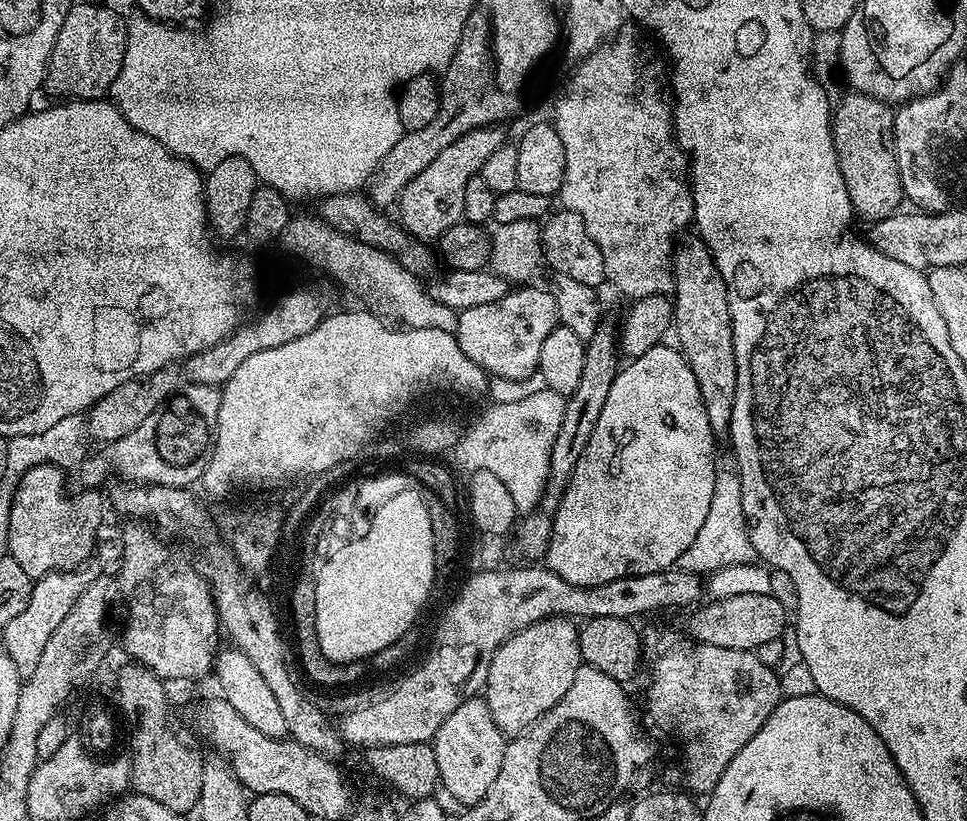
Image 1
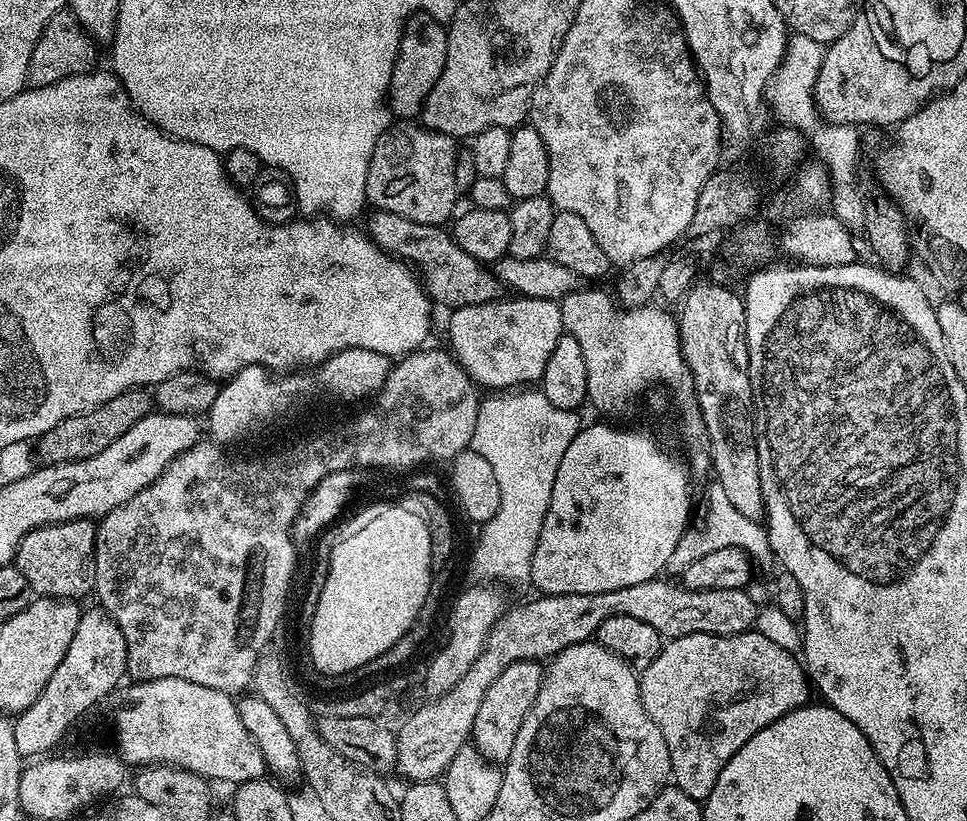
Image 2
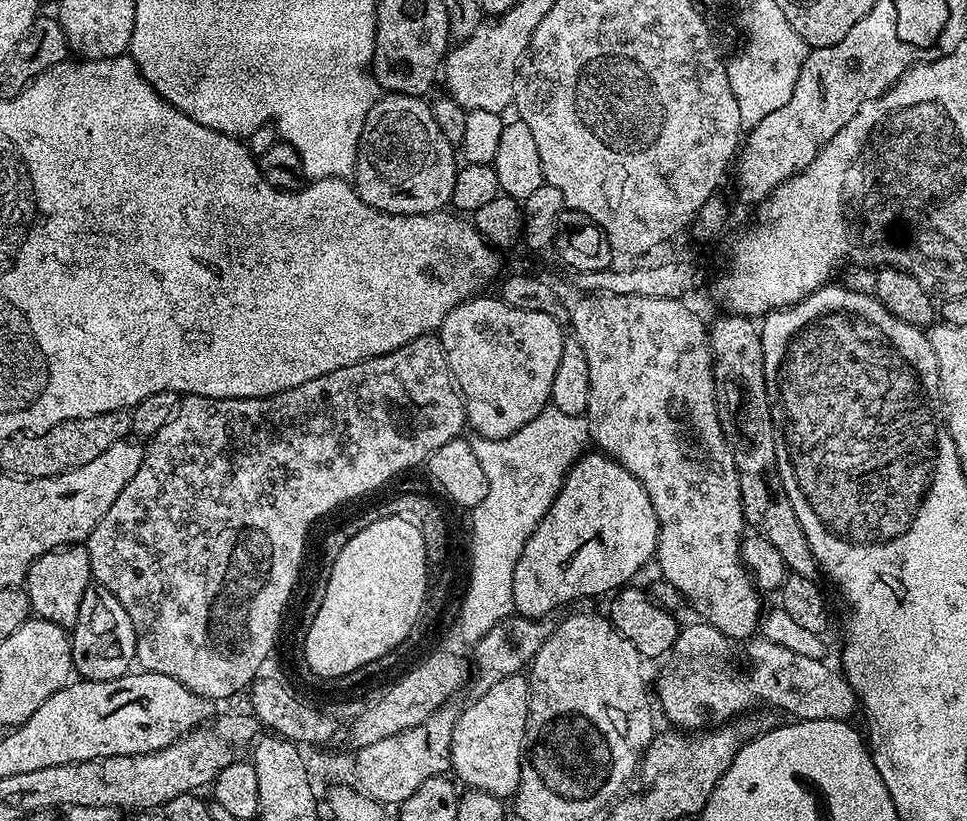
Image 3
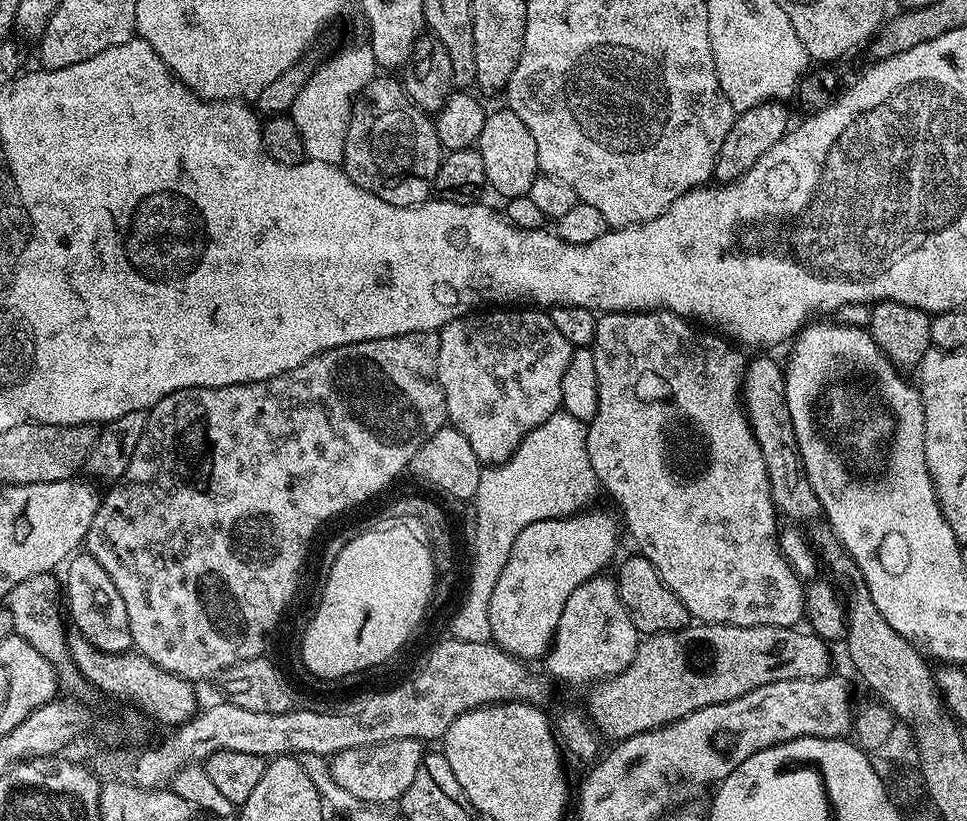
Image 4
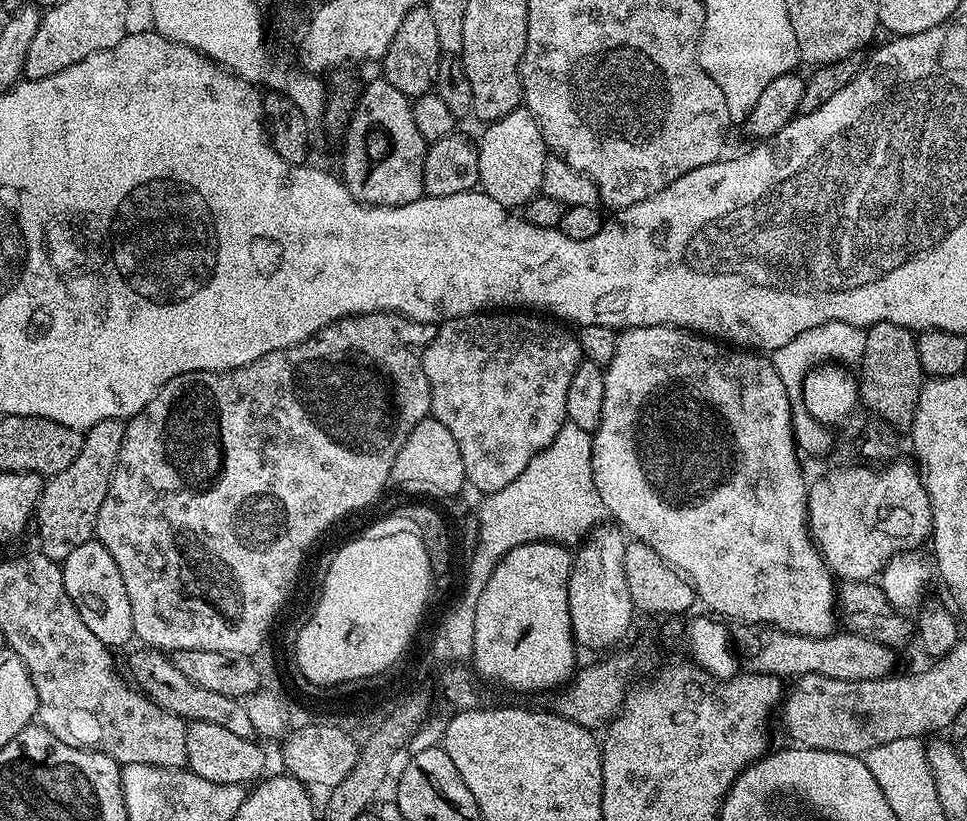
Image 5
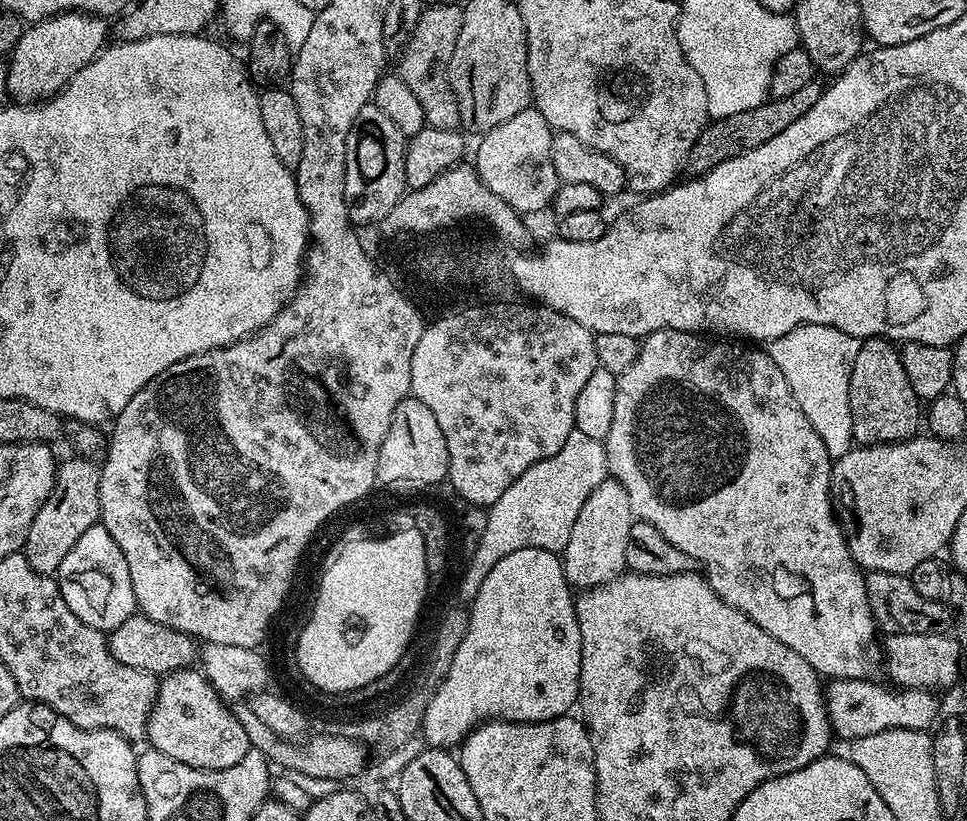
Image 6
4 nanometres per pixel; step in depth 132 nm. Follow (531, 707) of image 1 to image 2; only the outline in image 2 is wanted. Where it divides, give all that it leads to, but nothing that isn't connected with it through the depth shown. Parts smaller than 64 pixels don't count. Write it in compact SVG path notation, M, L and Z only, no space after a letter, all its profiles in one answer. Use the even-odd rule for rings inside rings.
M523 660L506 666L506 670L494 678L490 690L486 690L486 698L482 698L482 706L478 706L478 718L474 718L470 737L471 743L486 759L503 762L510 758L510 750L514 750L514 738L518 738L518 730L530 706L534 706L534 698L538 698L544 673L545 669L537 661Z

